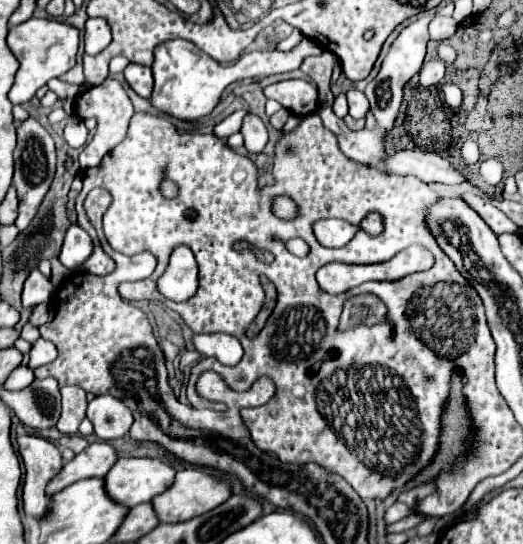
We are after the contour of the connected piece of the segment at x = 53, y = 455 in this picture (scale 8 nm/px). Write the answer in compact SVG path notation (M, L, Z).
M19 436L17 446L25 464L23 510L33 518L41 518L49 504L49 498L43 494L45 484L61 470L63 458L55 444L39 436Z

